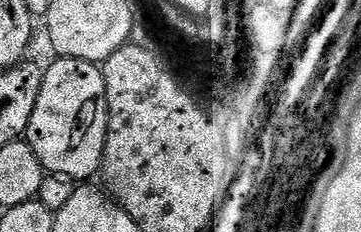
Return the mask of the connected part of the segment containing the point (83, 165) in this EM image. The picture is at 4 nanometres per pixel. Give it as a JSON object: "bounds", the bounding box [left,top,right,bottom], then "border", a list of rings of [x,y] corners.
{"bounds":[26,58,107,182],"border":[[[77,58],[52,59],[51,65],[46,65],[43,73],[43,81],[41,82],[41,94],[37,94],[37,106],[33,106],[33,118],[29,118],[29,126],[27,127],[26,141],[29,146],[33,146],[33,154],[37,154],[37,158],[41,162],[44,173],[52,172],[53,174],[69,174],[71,178],[77,182],[87,182],[91,175],[98,173],[103,166],[103,151],[105,150],[105,142],[107,141],[107,87],[105,86],[105,78],[103,77],[102,67],[98,64],[90,64],[84,60]]]}

